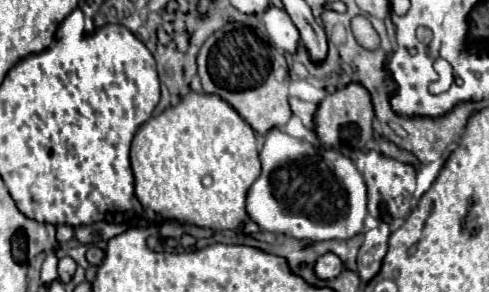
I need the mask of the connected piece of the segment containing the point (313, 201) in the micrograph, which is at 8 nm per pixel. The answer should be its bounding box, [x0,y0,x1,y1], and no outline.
[247,127,367,241]

